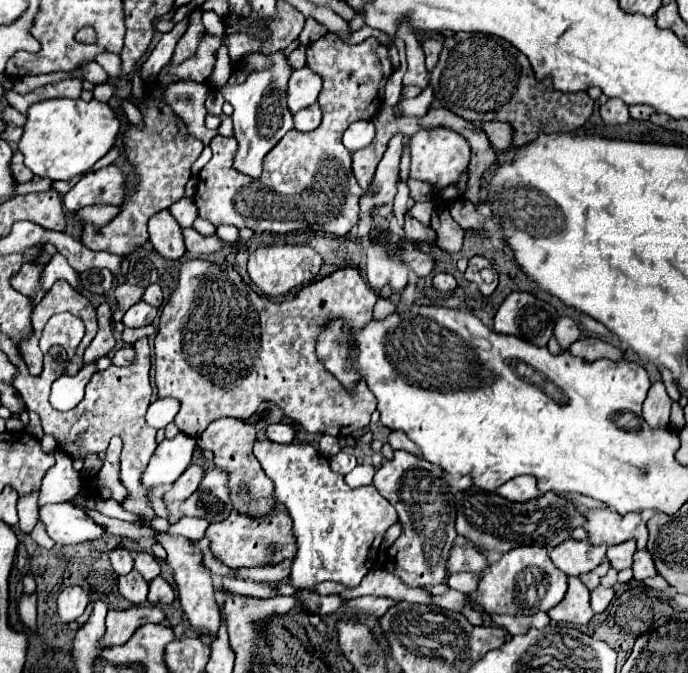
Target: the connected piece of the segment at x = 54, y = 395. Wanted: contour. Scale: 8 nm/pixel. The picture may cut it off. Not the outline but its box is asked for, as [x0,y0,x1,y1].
[50,363,96,411]

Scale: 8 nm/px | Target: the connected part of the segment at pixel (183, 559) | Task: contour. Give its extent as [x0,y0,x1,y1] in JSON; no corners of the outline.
[154,533,220,633]

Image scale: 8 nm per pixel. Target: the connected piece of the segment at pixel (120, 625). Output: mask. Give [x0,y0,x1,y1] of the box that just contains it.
[98,605,164,647]

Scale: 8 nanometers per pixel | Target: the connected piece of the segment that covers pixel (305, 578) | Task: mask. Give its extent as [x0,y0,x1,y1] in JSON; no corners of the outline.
[254,439,398,613]

